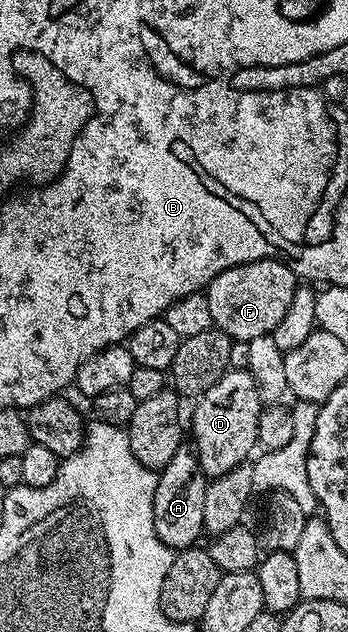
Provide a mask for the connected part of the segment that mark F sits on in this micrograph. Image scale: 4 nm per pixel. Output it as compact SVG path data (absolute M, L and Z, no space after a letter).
M257 259L251 263L241 263L232 269L224 269L204 289L208 310L212 313L212 321L217 330L222 331L233 342L250 343L256 337L273 335L276 325L284 321L284 313L288 313L288 305L292 305L292 297L298 291L300 280L294 274L294 268L281 259Z

